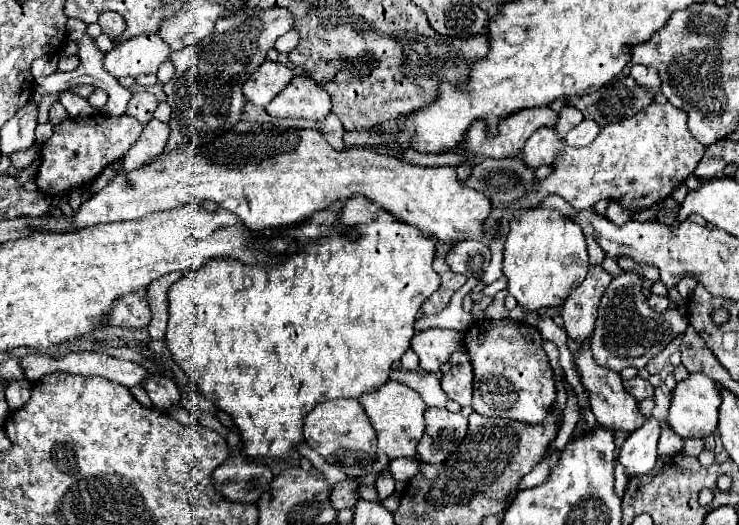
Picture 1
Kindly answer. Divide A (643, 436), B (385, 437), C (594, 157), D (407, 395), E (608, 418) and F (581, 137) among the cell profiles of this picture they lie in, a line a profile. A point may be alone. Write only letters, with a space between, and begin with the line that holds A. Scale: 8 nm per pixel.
A
B D
C
E
F

